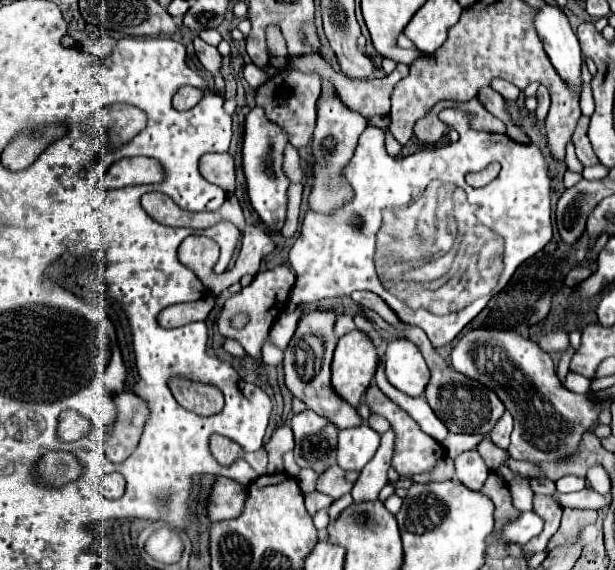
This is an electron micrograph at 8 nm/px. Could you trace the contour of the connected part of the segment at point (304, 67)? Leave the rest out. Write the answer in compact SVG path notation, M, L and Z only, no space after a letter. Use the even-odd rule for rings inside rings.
M308 53L308 55L298 55L298 57L292 57L290 59L290 67L300 71L300 73L316 73L320 77L322 92L321 96L325 97L325 93L331 92L331 88L334 89L334 93L338 95L338 99L350 107L352 111L360 113L362 117L370 117L370 115L388 115L390 111L390 97L392 95L392 89L400 79L405 78L409 74L409 66L403 63L397 63L396 68L389 75L382 77L381 79L369 78L364 81L354 81L354 79L346 79L342 77L338 71L334 71L322 55L314 55L314 53Z

